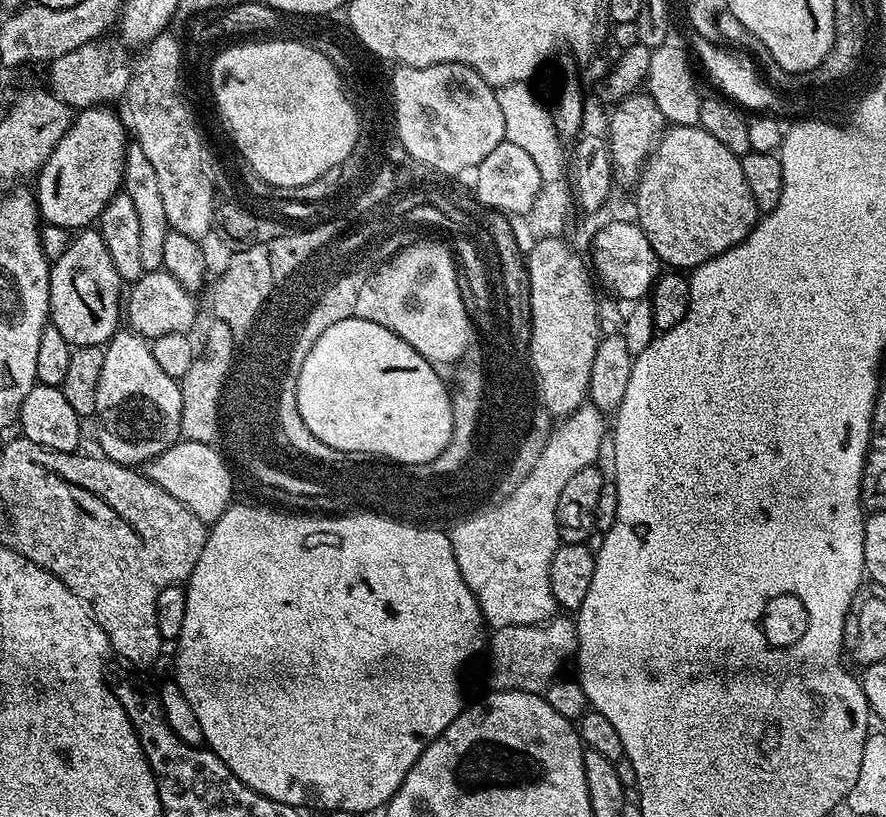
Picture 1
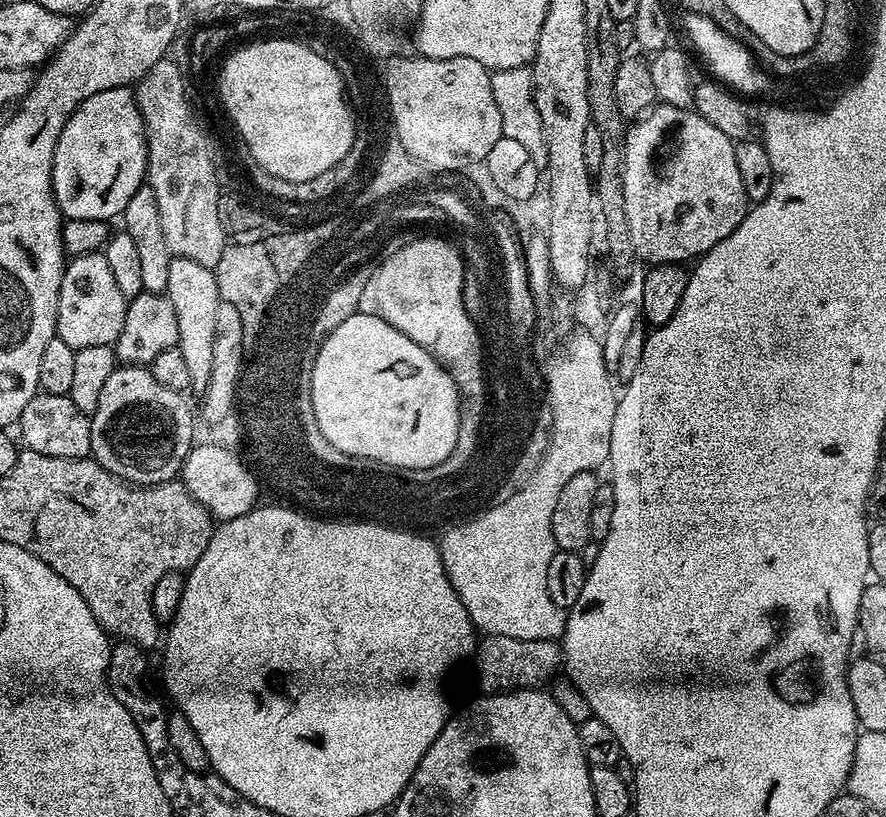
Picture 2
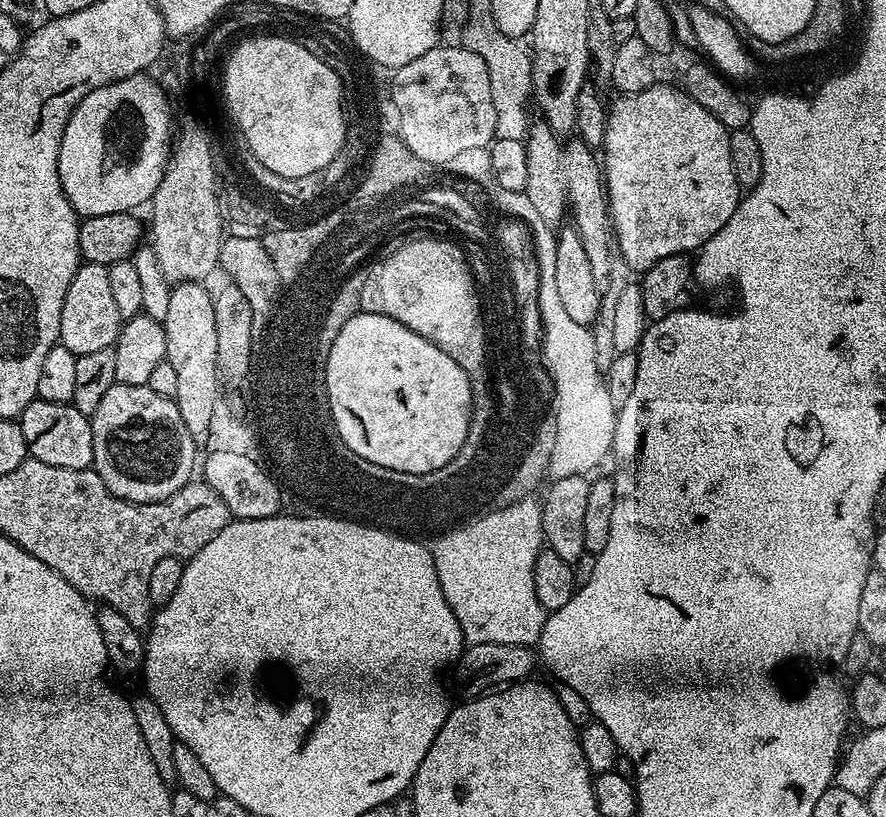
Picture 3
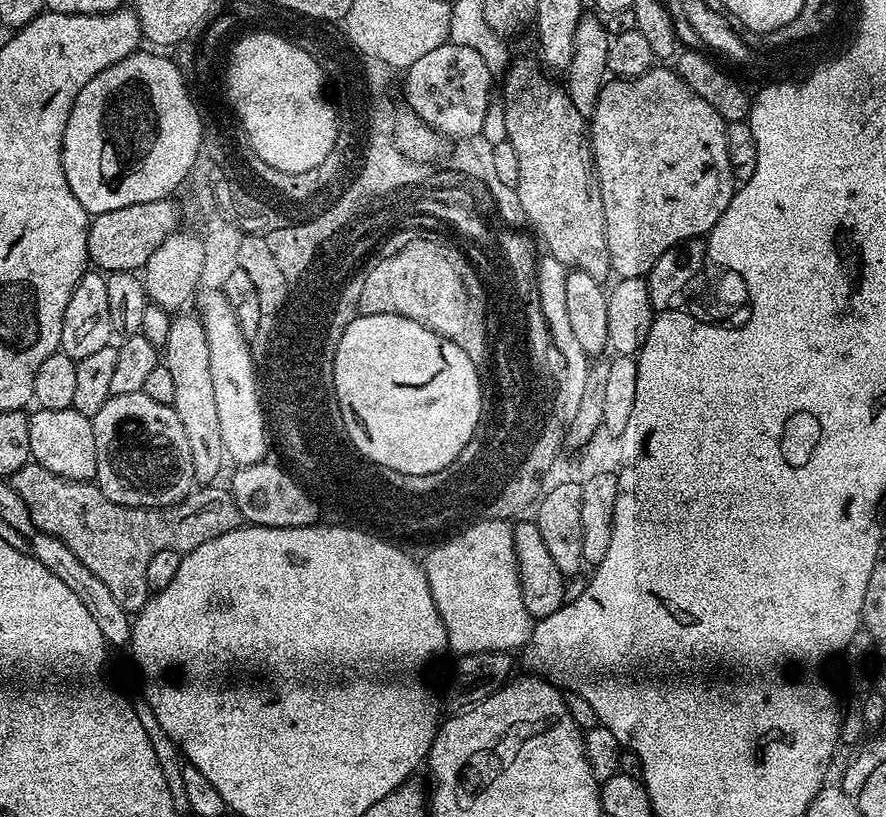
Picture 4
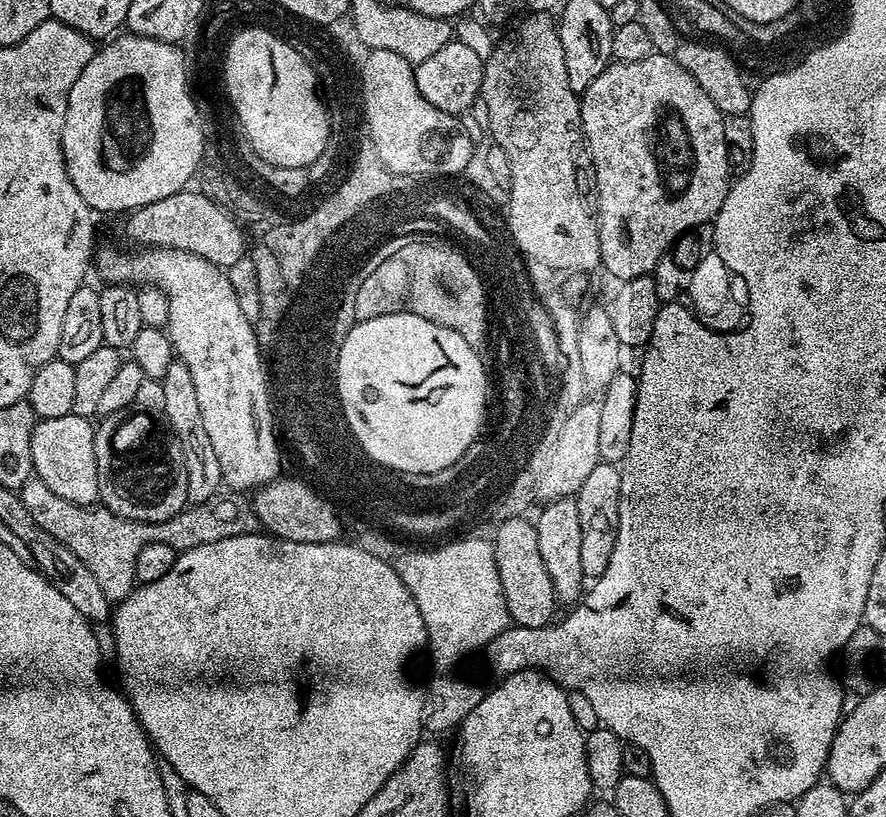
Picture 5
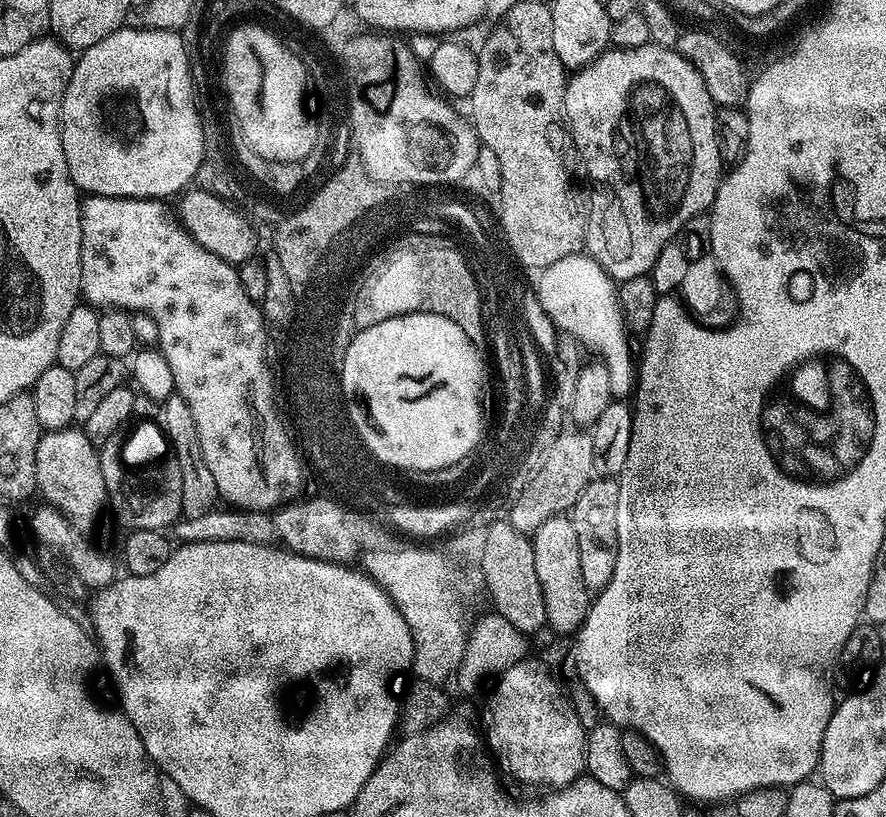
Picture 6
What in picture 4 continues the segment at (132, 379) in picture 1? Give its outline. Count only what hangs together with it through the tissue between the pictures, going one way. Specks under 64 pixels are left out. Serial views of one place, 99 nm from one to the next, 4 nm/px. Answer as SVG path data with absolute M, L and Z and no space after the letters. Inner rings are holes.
M145 392L118 394L117 396L111 395L102 406L102 410L98 410L98 414L91 417L91 422L92 429L94 430L94 446L96 447L96 474L94 483L97 488L102 490L102 494L106 494L106 498L110 502L121 504L122 506L130 506L131 508L171 508L173 504L184 500L188 497L189 492L193 491L196 475L194 474L194 466L190 458L190 442L186 438L186 430L182 430L182 421L178 419L178 414L171 404L154 402L154 398L150 398Z

